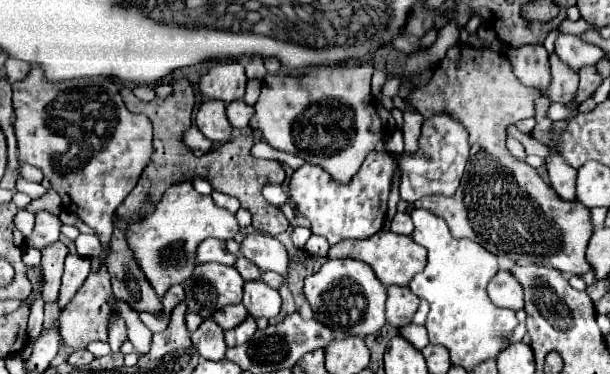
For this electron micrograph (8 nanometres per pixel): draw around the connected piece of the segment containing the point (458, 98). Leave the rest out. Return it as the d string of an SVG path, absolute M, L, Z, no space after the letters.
M456 45L448 51L448 55L434 69L430 83L414 89L408 97L408 103L412 103L414 109L424 119L430 119L432 115L438 115L438 113L448 113L466 127L466 131L470 135L468 167L464 171L464 179L460 181L460 187L456 189L456 195L452 195L452 197L444 197L444 195L422 197L422 199L414 201L414 207L432 211L434 215L442 217L448 223L448 227L456 239L462 239L462 237L472 239L494 255L506 253L516 263L522 259L528 263L544 261L544 263L560 269L562 273L582 275L582 273L590 271L590 265L584 257L588 239L592 237L592 231L594 231L594 227L590 223L590 209L578 201L568 203L568 201L560 199L556 195L556 191L542 181L542 177L538 175L538 171L534 167L530 167L524 161L518 161L506 149L506 127L516 121L534 118L534 99L536 97L548 97L562 105L568 105L574 101L576 87L578 87L578 73L572 71L566 63L562 63L556 53L550 55L550 65L552 65L552 83L546 91L538 91L534 87L522 85L516 79L516 75L512 73L512 65L504 53L498 53L492 49L462 47L462 45Z

